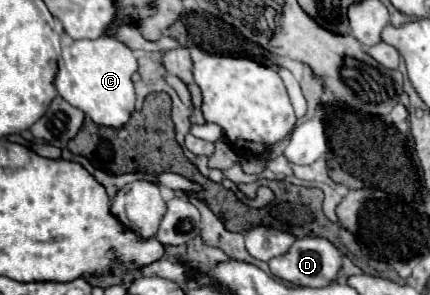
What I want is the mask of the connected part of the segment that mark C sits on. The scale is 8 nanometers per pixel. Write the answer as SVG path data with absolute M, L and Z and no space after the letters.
M114 36L96 40L74 40L62 54L62 64L54 78L58 94L72 106L80 108L96 124L122 128L134 112L132 74L138 70L134 52Z

